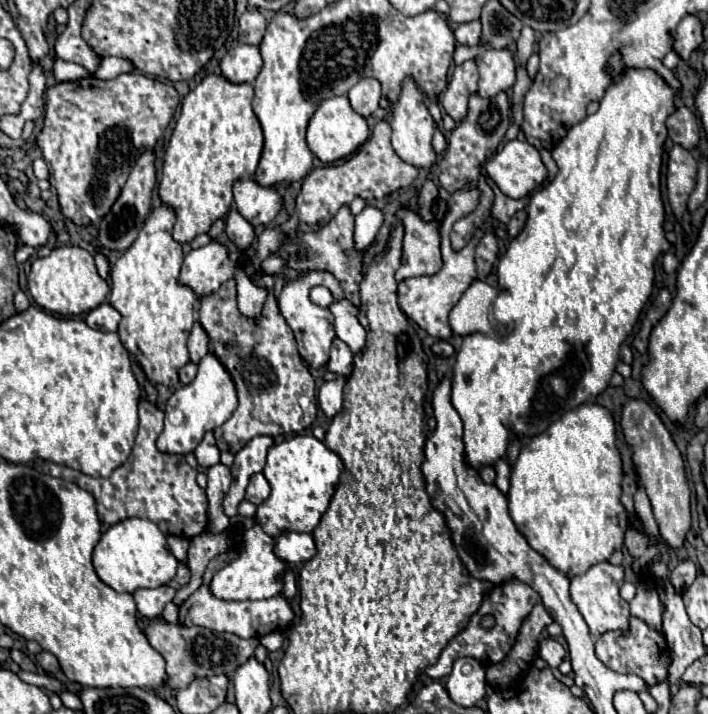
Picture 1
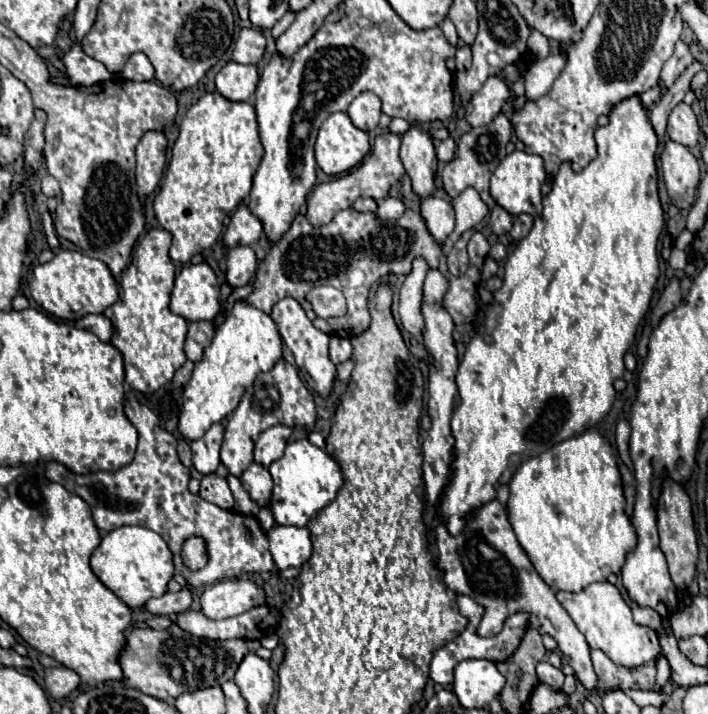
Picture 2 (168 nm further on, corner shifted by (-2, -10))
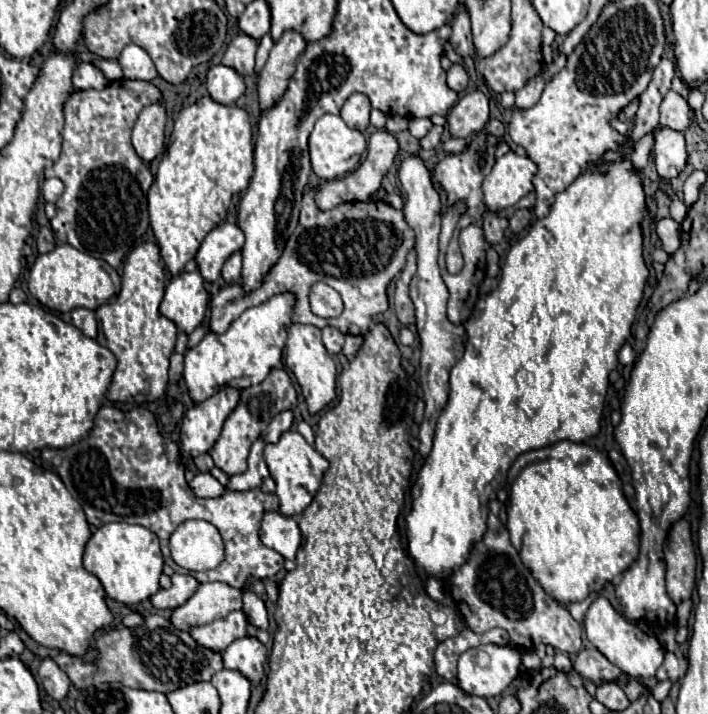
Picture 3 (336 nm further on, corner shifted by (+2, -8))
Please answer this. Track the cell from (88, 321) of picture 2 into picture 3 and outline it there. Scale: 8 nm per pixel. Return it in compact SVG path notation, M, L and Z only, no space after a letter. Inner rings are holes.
M87 308L71 310L71 322L79 330L83 330L83 334L87 334L89 338L97 338L97 320L93 310L87 310Z

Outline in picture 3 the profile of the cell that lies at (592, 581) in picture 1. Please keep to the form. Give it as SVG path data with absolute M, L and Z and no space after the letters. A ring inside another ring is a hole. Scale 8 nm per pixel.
M599 596L587 610L585 614L585 620L583 620L583 626L585 626L585 634L589 638L589 642L599 650L603 652L615 666L619 666L627 676L631 678L643 678L643 680L649 680L655 676L657 668L663 664L663 656L665 656L665 650L663 646L659 644L659 640L655 636L649 636L645 634L635 622L629 622L625 620L615 608L613 604L605 598L605 596Z

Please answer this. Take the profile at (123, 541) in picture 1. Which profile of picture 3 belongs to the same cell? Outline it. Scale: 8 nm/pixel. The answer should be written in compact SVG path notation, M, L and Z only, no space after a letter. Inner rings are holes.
M127 522L105 524L87 542L83 566L87 572L95 574L101 580L109 598L123 602L127 606L139 604L159 590L159 576L163 572L159 538L151 530L137 524Z

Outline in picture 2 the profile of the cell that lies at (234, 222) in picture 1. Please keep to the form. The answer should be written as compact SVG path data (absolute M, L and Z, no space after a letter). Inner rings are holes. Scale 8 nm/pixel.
M235 246L227 254L227 284L245 286L251 282L257 268L255 252L249 246Z

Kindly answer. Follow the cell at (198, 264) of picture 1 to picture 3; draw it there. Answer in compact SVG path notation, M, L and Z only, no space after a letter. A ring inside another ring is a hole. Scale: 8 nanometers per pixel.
M199 270L175 276L163 296L161 314L175 322L175 326L191 334L205 318L209 306L209 292Z

